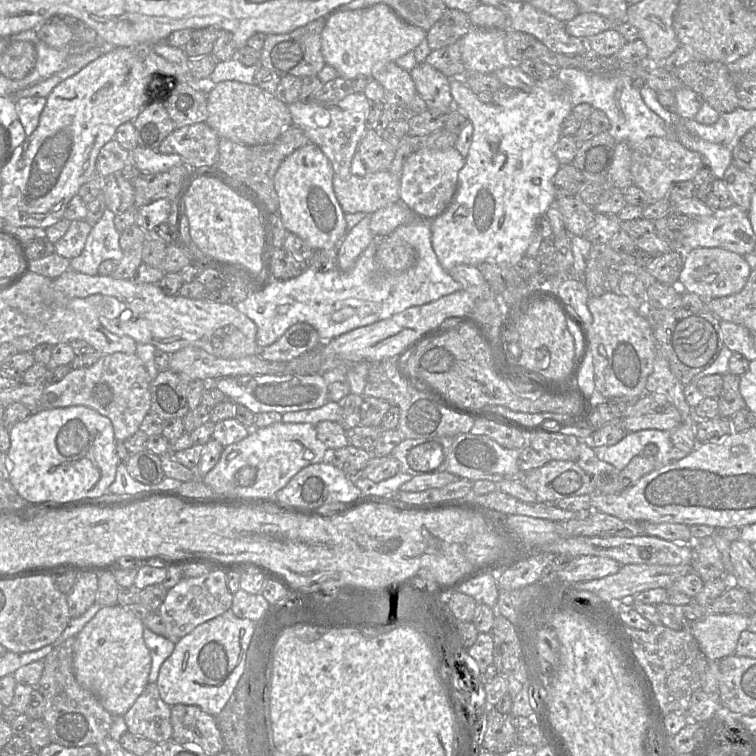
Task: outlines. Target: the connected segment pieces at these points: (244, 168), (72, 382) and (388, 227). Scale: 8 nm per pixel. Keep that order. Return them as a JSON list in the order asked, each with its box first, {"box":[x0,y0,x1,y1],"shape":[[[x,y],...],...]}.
[{"box":[215,125,310,216],"shape":[[[297,125],[287,127],[272,143],[246,146],[226,138],[219,139],[218,159],[215,167],[238,184],[253,192],[265,208],[264,216],[278,214],[278,195],[275,190],[274,176],[282,161],[296,149],[310,143],[305,132]]]},{"box":[36,354,151,442],"shape":[[[135,354],[102,355],[88,368],[71,369],[63,379],[45,384],[36,411],[70,406],[86,406],[109,418],[115,439],[124,442],[135,432],[151,411],[150,381],[145,366]]]},{"box":[370,199,417,236],"shape":[[[401,199],[370,215],[370,228],[375,236],[387,236],[397,227],[417,219],[416,214]]]}]

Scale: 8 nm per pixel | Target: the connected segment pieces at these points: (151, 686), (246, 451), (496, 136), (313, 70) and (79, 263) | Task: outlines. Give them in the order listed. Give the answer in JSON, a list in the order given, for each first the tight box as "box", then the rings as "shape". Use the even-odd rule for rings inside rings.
[{"box":[123,683,172,744],"shape":[[[148,683],[123,716],[128,731],[155,744],[172,739],[171,706],[166,704],[156,683]]]},{"box":[202,422,327,501],"shape":[[[278,422],[264,428],[254,428],[243,440],[224,447],[218,463],[202,478],[217,496],[221,499],[241,501],[275,501],[276,493],[281,490],[293,476],[301,469],[316,463],[326,462],[327,446],[317,437],[316,426],[311,423]],[[244,467],[256,469],[255,480],[251,485],[240,486],[237,481],[237,472]]]},{"box":[430,77,572,271],"shape":[[[553,77],[536,81],[536,85],[531,92],[518,91],[515,96],[499,104],[485,104],[479,100],[477,95],[464,83],[462,78],[450,78],[450,92],[453,98],[453,108],[460,110],[473,125],[472,143],[464,166],[458,173],[458,185],[455,196],[446,210],[440,215],[430,220],[432,235],[432,245],[441,266],[450,271],[454,266],[465,264],[477,266],[482,262],[498,264],[499,266],[514,266],[525,255],[530,244],[533,232],[537,230],[539,218],[546,215],[549,207],[555,202],[555,188],[553,178],[560,168],[560,163],[555,156],[555,147],[561,138],[561,125],[564,119],[572,113],[572,105],[569,95],[557,80]]]},{"box":[260,18,326,78],"shape":[[[319,18],[287,34],[267,35],[260,53],[260,65],[281,78],[288,75],[300,78],[317,75],[326,65],[321,49],[325,23],[326,18]]]},{"box":[70,207,123,275],"shape":[[[106,207],[100,220],[92,226],[82,253],[70,260],[70,269],[87,275],[98,275],[99,265],[111,259],[119,262],[123,250],[119,244],[120,232],[114,225],[115,214]]]}]

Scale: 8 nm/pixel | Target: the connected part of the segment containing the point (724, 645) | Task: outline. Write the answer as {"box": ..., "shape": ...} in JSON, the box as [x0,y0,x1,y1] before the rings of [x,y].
{"box":[691,614,750,661],"shape":[[[707,614],[691,625],[691,632],[708,661],[735,654],[740,634],[748,629],[750,615]]]}

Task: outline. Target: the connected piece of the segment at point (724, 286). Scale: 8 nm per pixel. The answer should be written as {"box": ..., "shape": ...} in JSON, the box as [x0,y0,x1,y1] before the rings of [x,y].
{"box":[678,247,752,301],"shape":[[[700,247],[683,253],[684,265],[680,272],[678,287],[683,292],[697,294],[705,301],[740,292],[752,271],[743,256],[723,248]]]}

